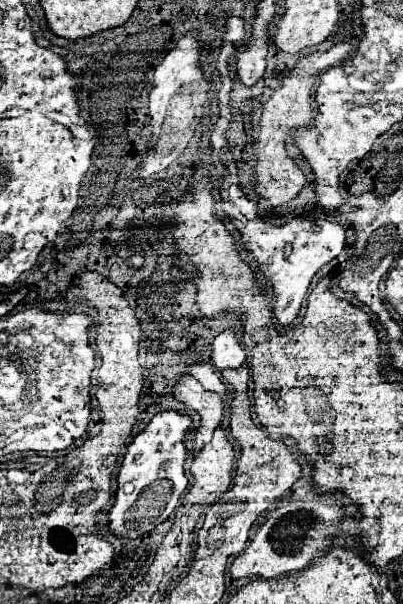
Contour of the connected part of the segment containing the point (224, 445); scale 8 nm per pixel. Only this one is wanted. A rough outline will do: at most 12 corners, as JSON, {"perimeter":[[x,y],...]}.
{"perimeter":[[215,432],[193,460],[195,482],[174,522],[195,534],[205,508],[229,490],[235,450]]}

